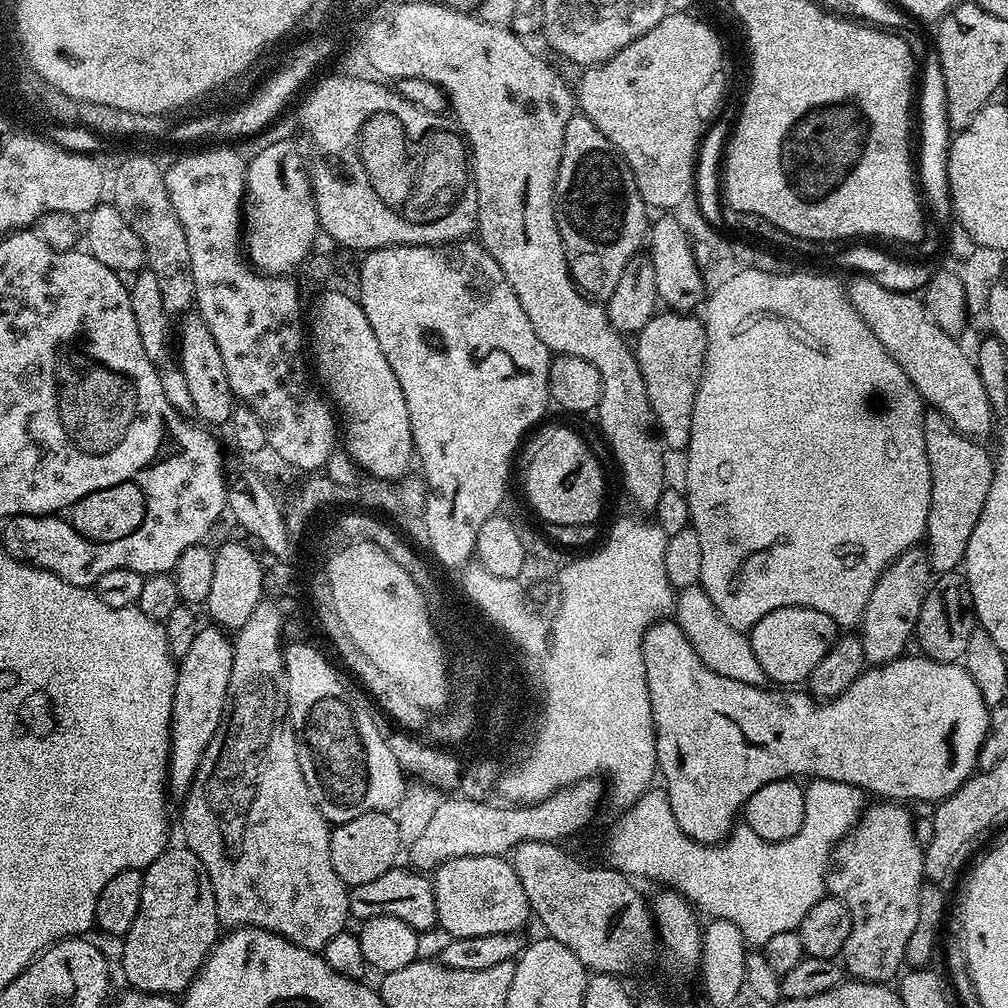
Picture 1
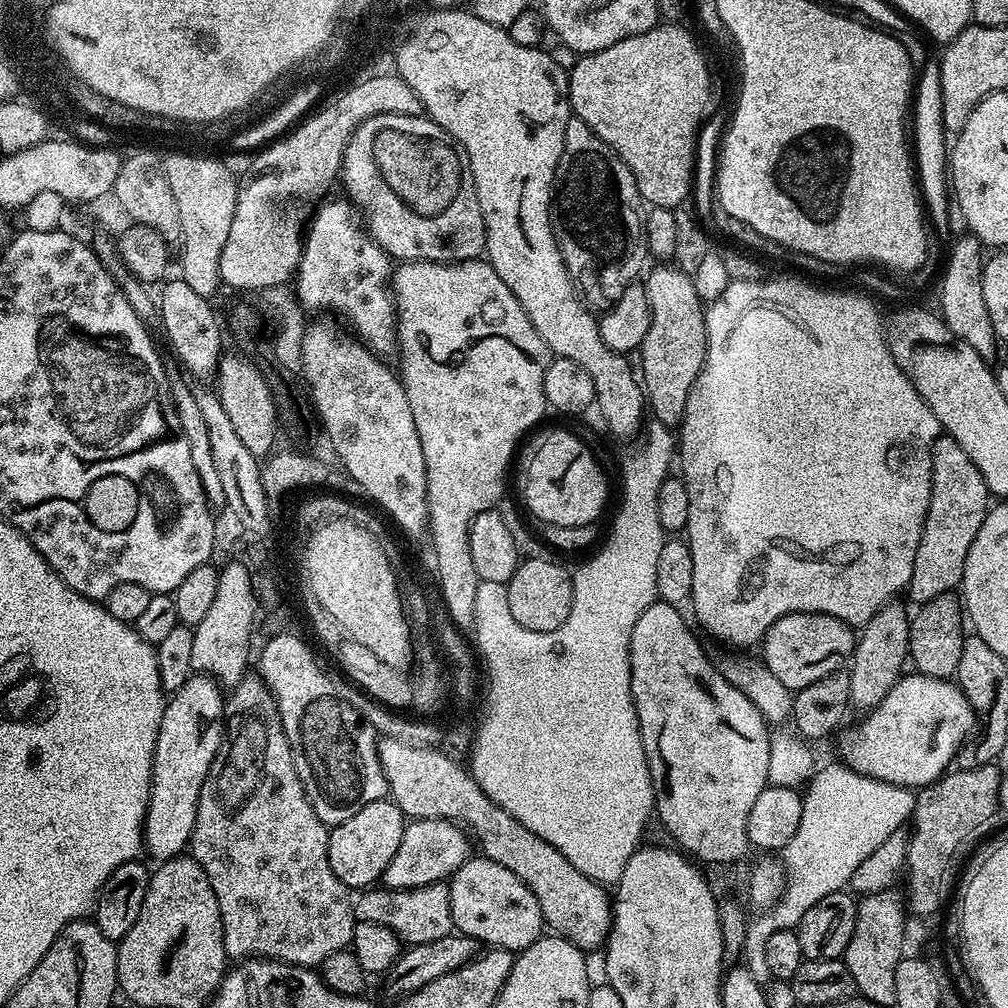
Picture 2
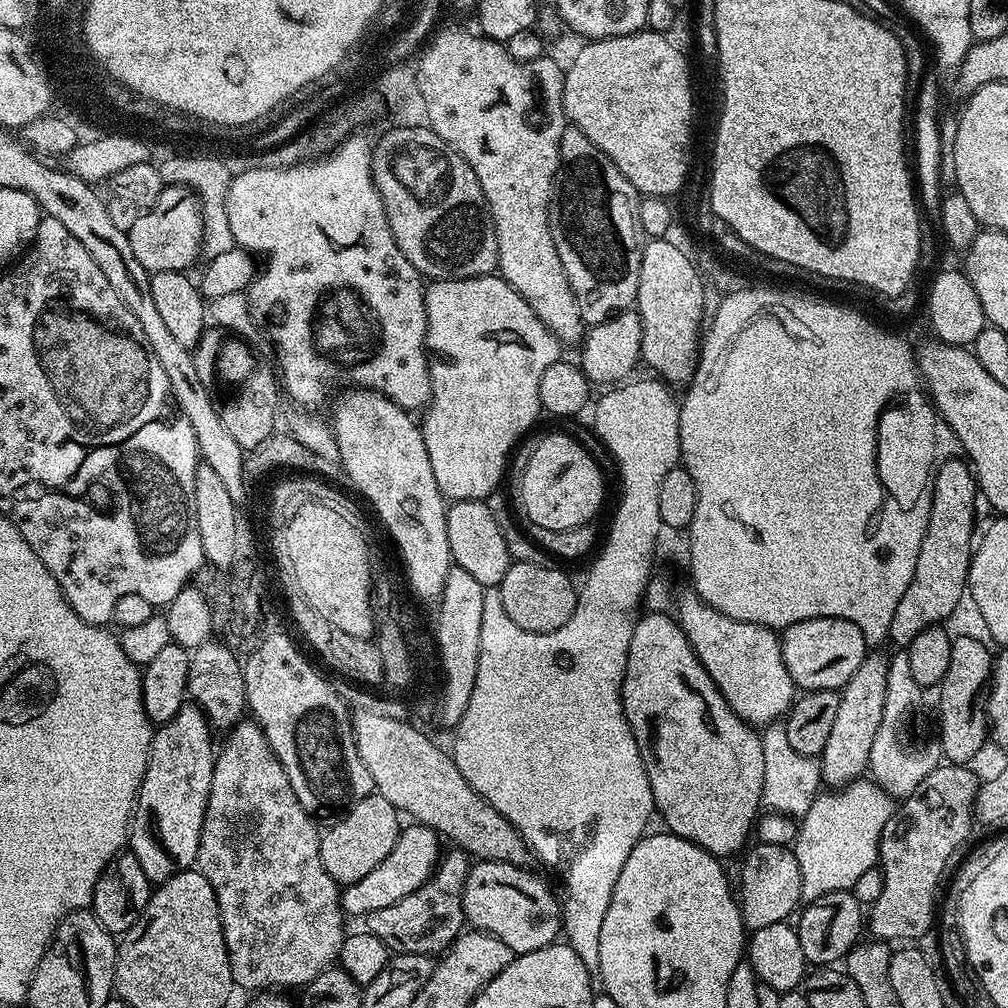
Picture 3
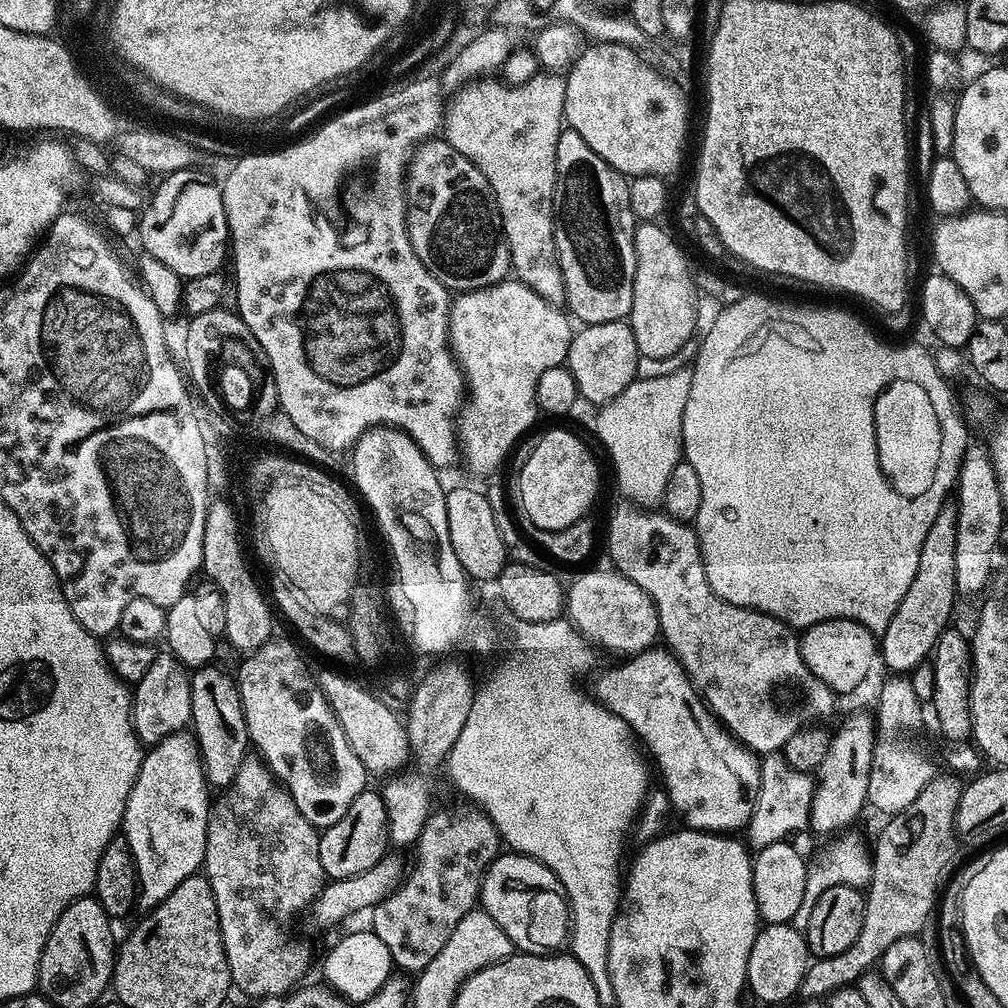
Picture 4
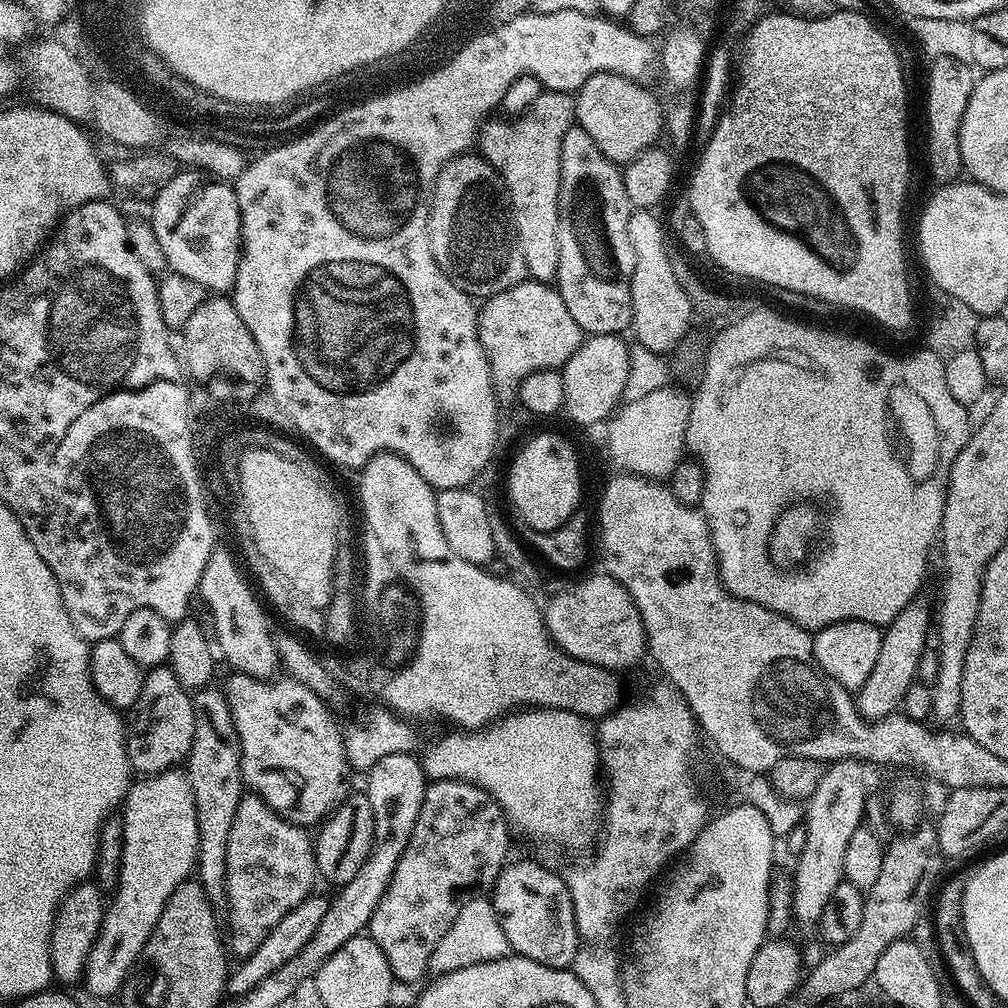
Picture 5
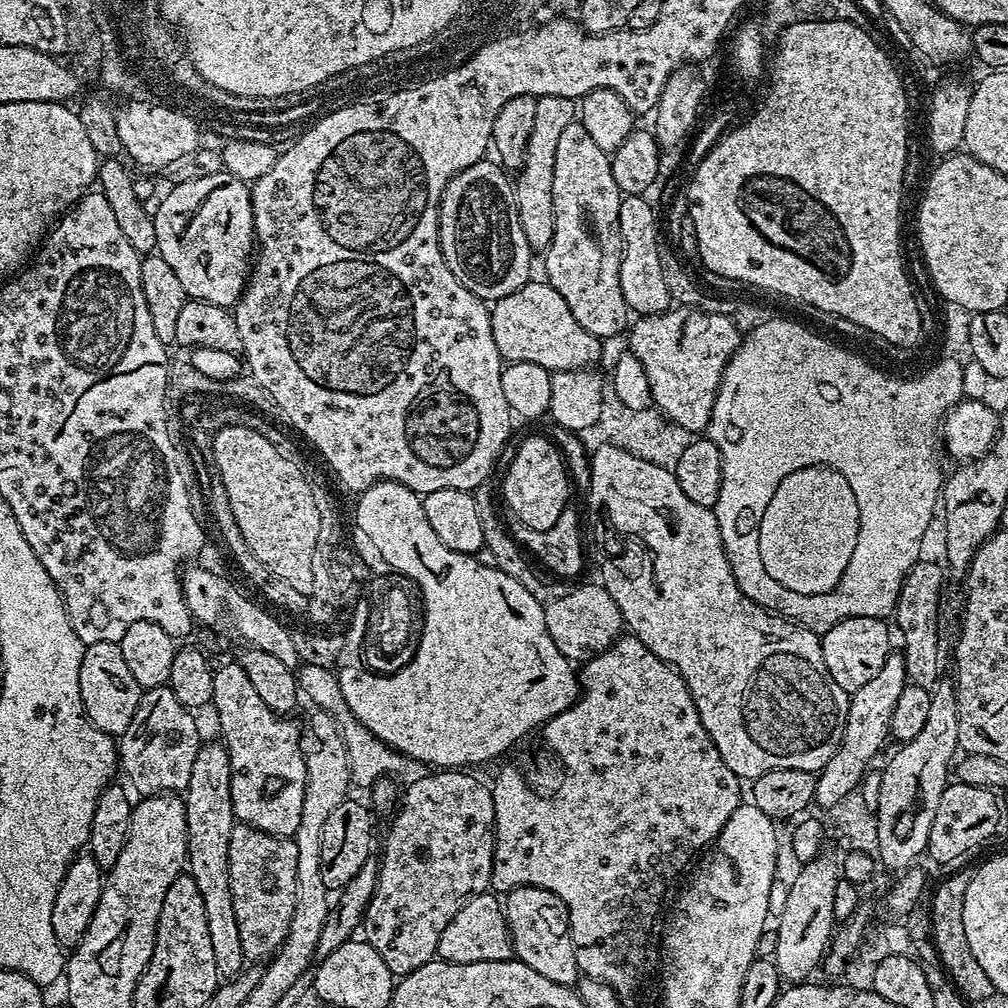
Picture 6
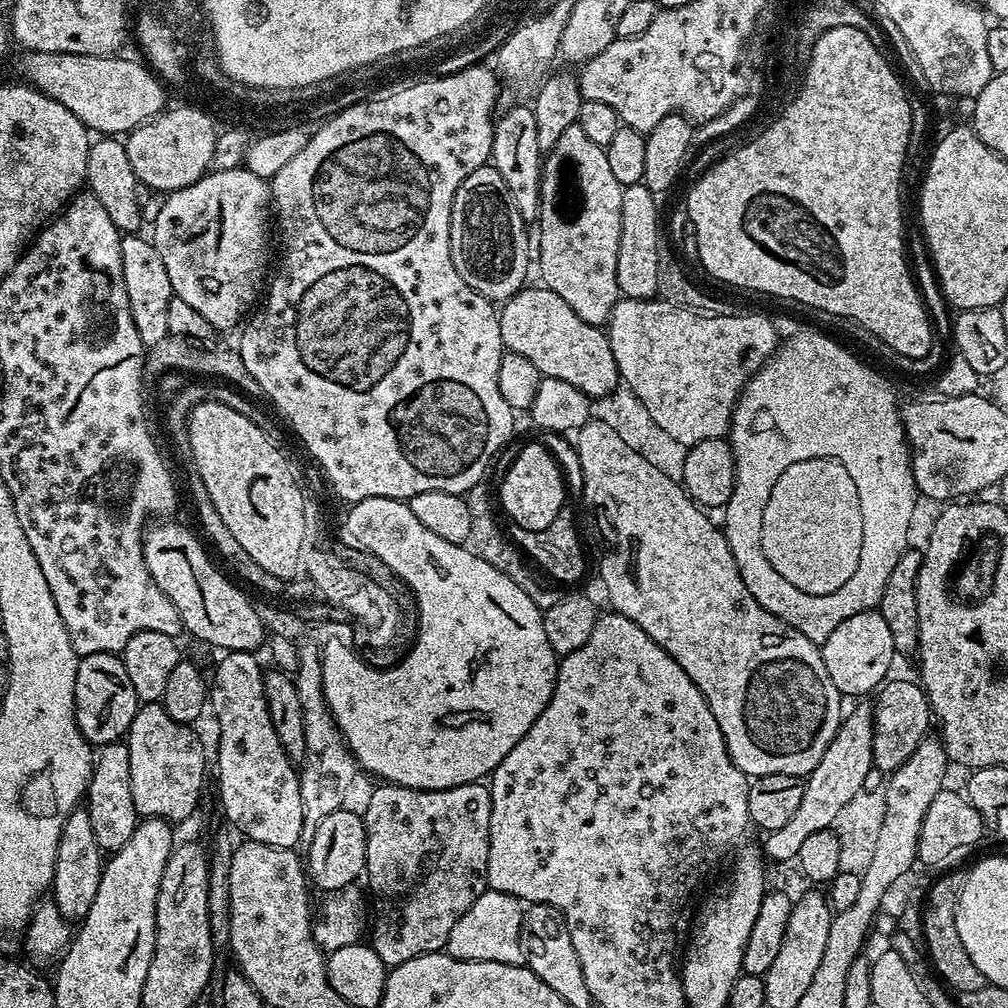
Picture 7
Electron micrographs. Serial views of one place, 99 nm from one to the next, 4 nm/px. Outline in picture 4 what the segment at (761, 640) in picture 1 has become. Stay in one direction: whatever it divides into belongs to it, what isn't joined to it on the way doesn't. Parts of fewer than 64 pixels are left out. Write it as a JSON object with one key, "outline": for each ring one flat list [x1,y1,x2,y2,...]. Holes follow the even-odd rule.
{"outline":[[827,620,821,624,815,624,803,629,799,641,800,653,808,669,822,682,826,682,826,686,837,694,854,691,867,678,872,663,877,663,878,660,877,637,870,630,866,630,866,626,862,626,853,620]]}

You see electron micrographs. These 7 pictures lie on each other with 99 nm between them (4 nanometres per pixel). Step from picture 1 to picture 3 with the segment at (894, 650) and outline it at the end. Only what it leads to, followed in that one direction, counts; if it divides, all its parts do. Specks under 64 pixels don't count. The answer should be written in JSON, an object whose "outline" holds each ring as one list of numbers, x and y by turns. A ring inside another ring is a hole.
{"outline":[[865,656,862,666,854,670,854,678,850,678,850,682,845,684,840,692,838,718,834,718,826,750,818,758,821,781,829,789,839,790,853,780,861,779,869,771,870,750,882,722,886,701,887,668,888,660,884,656]]}

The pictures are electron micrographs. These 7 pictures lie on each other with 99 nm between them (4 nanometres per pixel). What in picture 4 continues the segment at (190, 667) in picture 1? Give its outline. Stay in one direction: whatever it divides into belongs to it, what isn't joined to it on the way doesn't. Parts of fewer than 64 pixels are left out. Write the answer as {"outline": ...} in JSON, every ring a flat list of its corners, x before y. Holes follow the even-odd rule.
{"outline":[[191,731,176,732,145,751,140,773,126,802,122,825,122,835,128,841,132,861,136,864,138,904,144,910,159,906,163,900,170,898,170,894,174,894,174,890,178,890,183,880,201,871,206,854,206,830,210,811,208,792,210,793,210,785,204,779,200,747,196,745,195,735]]}

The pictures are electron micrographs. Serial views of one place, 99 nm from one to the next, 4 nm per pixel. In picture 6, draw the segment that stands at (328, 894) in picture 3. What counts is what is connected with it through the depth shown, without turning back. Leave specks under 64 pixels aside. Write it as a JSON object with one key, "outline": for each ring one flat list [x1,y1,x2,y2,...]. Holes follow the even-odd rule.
{"outline":[[237,823,230,834,230,894,234,894,234,915,238,918,242,950,249,961,263,961,282,946,294,914,297,882,295,839,271,836,249,824]]}

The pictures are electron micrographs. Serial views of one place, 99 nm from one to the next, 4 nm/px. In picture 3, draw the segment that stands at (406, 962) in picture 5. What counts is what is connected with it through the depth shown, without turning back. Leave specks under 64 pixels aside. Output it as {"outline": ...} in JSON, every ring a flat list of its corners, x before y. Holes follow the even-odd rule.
{"outline":[[459,850,445,851,432,877,414,894,406,894,402,902,394,906,385,906,383,910,374,910,366,917,367,931,372,932,389,950,389,953,426,954,435,957,451,946,456,937,465,931,462,894,470,867,467,852]]}

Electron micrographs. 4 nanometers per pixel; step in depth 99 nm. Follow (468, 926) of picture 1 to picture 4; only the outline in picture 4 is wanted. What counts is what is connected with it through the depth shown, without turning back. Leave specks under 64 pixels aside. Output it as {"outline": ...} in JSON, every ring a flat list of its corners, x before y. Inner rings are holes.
{"outline":[[505,851,484,871,484,881,480,887,479,907,506,930,506,938,510,938,513,949,524,954,552,954,565,947,570,936,570,917,568,902,555,872,548,869,547,864,538,862,518,852]]}

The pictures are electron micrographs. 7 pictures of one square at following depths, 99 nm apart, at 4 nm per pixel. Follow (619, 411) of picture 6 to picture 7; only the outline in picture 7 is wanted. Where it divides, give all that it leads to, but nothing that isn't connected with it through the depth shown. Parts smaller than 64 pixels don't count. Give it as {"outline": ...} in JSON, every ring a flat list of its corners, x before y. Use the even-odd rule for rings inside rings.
{"outline":[[617,385,610,394,597,397,592,405,593,417,610,426,626,446,642,455,642,458,646,458,652,466,657,467,671,480,681,481,687,445,675,441,666,430,663,430,627,385]]}

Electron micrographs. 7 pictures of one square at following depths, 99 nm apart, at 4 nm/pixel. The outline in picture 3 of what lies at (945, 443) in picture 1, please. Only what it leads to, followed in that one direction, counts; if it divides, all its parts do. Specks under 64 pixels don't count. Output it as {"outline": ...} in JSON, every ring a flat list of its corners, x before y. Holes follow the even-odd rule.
{"outline":[[953,458,943,461,935,469,932,478,932,501,930,502,930,518,926,522,926,534,921,540,921,546,918,550,918,562,914,562,914,578,910,578,910,586,906,586,906,594,902,594,902,602,898,602,898,610,894,610,894,622,890,622,888,627,888,640,896,643,896,646,906,646,914,638,918,638,918,634,922,634,922,630,939,625,940,620,944,620,956,607,960,604,960,599,965,599,966,589,968,587,968,567,972,561,972,553,974,551,974,536,972,540,972,531,976,528,976,496,978,500,978,481,976,473,970,467,969,461,964,458]]}

